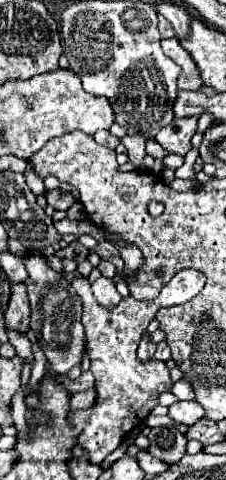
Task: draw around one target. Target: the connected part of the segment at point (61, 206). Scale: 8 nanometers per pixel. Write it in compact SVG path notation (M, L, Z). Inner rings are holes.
M60 188L46 192L46 200L54 210L68 210L74 204L74 198L70 192L62 192Z

